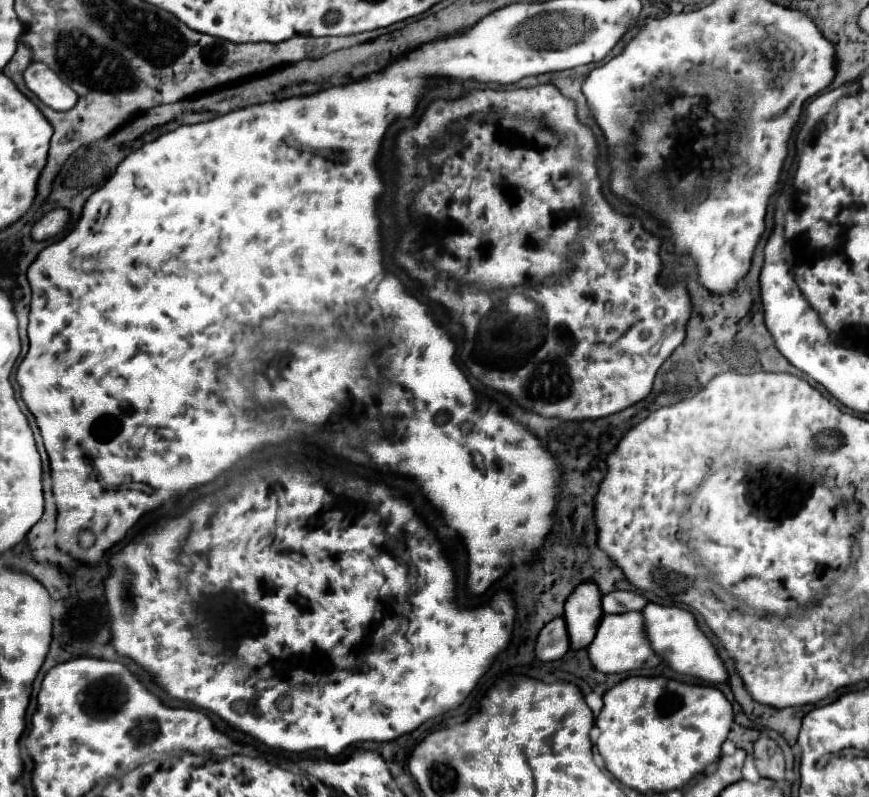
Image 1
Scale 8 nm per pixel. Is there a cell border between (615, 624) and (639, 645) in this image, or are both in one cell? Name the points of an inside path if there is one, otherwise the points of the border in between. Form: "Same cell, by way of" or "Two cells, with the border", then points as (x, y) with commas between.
Same cell, by way of (622, 641)

